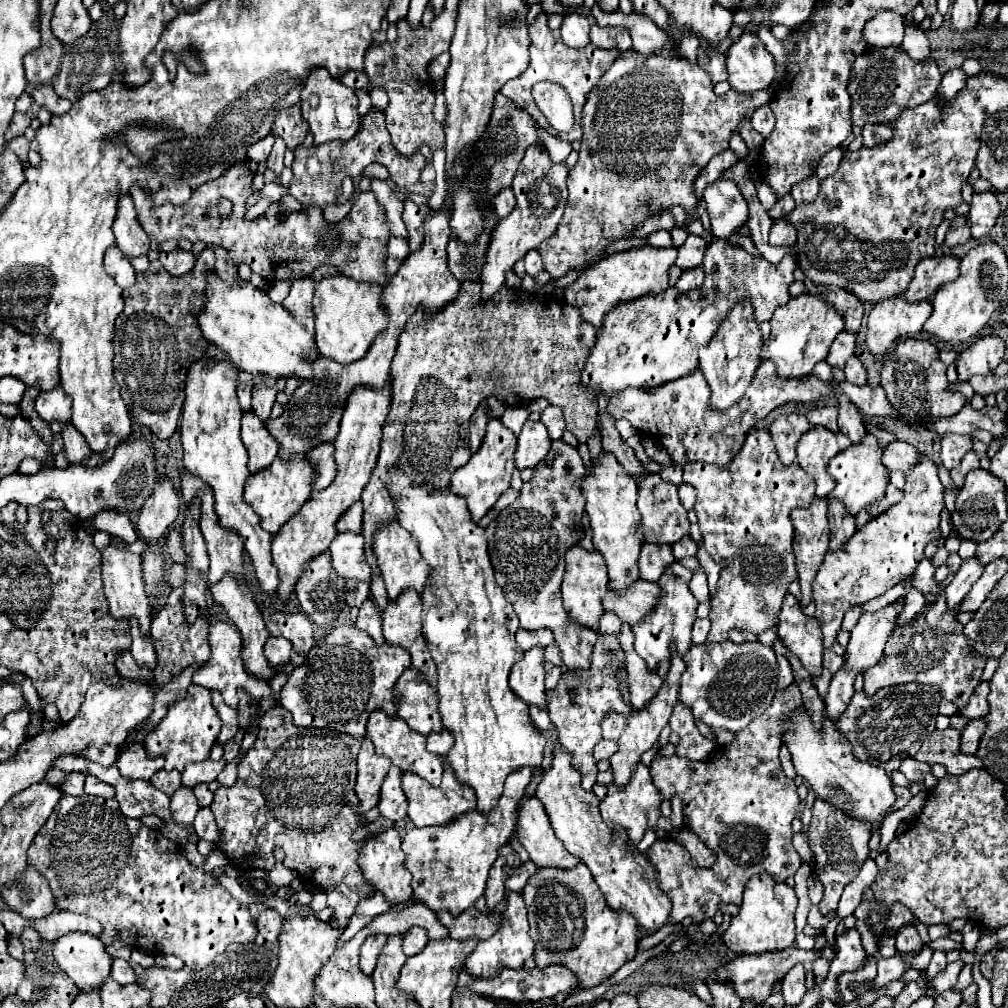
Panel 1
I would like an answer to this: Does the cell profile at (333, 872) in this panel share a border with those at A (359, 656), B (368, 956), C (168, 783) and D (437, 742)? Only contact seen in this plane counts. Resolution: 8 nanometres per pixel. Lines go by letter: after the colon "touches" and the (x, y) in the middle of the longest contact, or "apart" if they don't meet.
A: touches (315, 726)
B: apart
C: apart
D: apart

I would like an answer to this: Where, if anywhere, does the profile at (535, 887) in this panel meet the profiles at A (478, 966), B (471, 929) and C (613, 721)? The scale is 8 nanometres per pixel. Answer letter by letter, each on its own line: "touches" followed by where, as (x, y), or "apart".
A: touches (528, 924)
B: apart
C: apart

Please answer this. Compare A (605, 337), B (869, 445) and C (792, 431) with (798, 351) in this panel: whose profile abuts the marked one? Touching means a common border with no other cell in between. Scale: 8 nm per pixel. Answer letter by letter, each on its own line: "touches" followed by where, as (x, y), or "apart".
A: touches (776, 308)
B: apart
C: apart

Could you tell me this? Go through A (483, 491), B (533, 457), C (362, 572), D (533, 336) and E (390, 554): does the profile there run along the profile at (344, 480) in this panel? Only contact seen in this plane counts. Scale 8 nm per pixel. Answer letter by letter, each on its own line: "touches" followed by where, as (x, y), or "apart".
A: apart
B: apart
C: touches (332, 540)
D: touches (380, 440)
E: apart

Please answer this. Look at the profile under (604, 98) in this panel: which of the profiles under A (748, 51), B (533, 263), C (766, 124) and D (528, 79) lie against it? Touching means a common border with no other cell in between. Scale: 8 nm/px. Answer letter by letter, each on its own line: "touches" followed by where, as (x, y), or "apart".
A: touches (749, 92)
B: touches (541, 258)
C: touches (758, 108)
D: touches (600, 78)

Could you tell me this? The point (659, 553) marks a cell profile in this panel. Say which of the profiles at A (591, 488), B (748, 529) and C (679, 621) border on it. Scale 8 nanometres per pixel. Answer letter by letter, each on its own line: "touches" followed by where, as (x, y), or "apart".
A: touches (638, 560)
B: apart
C: touches (665, 569)

